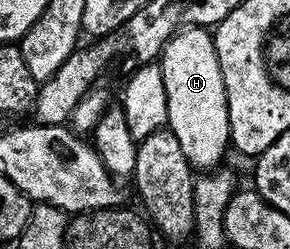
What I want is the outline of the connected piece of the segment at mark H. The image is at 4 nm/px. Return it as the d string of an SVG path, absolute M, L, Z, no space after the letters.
M189 27L182 29L164 44L164 52L158 58L162 79L166 87L167 128L172 130L179 145L182 146L182 155L186 155L186 159L196 171L215 170L223 162L220 160L223 159L224 152L229 152L230 149L230 119L228 118L226 87L212 39L213 34L207 28Z

